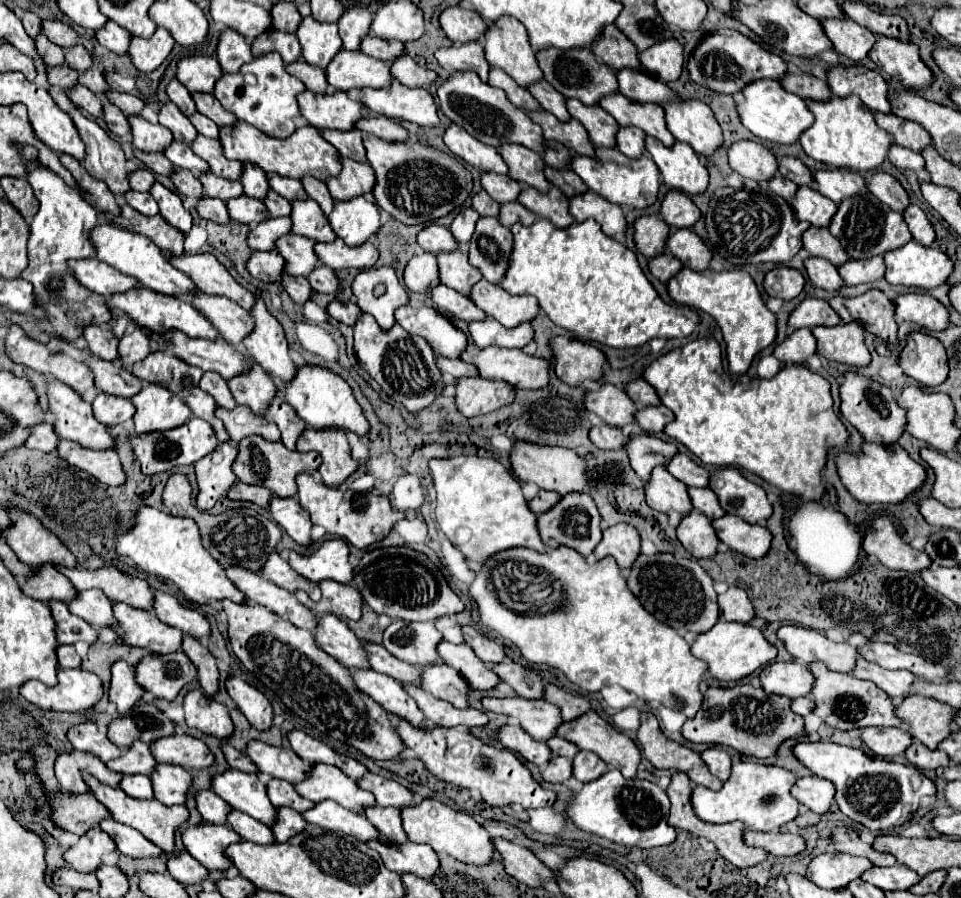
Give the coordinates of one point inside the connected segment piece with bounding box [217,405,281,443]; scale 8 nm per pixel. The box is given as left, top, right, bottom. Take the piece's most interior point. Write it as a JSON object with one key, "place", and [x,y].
{"place":[241,422]}

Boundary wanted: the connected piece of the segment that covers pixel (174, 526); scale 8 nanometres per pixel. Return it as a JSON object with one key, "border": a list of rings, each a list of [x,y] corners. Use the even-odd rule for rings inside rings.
{"border":[[[141,507],[135,515],[135,527],[117,539],[115,549],[119,555],[127,555],[129,559],[133,559],[139,569],[173,581],[187,599],[199,605],[209,605],[223,599],[239,605],[249,601],[245,593],[241,593],[225,575],[225,567],[219,565],[217,559],[213,559],[213,555],[203,547],[199,527],[193,519],[171,517],[159,509]]]}

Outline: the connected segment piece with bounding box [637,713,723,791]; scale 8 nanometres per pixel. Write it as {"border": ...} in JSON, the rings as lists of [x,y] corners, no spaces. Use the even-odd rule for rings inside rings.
{"border":[[[645,713],[641,717],[641,727],[637,731],[637,743],[643,747],[645,757],[657,767],[657,769],[675,769],[689,775],[689,779],[695,785],[705,785],[713,791],[719,791],[723,787],[723,781],[711,775],[705,761],[699,753],[687,749],[685,745],[679,745],[663,735],[659,729],[659,721],[653,713]]]}

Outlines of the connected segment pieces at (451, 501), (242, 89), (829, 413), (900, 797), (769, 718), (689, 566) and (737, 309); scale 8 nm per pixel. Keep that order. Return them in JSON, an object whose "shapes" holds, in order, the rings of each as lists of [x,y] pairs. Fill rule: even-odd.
{"shapes":[[[[461,455],[453,459],[431,459],[429,467],[437,491],[435,521],[465,559],[483,565],[495,553],[513,547],[545,551],[545,543],[537,531],[537,515],[529,511],[521,483],[497,459]]],[[[271,51],[255,57],[251,63],[245,63],[239,73],[223,73],[215,83],[213,95],[237,119],[255,125],[259,131],[271,137],[287,139],[297,129],[297,117],[301,117],[297,105],[297,93],[301,91],[305,91],[305,85],[297,77],[289,75],[285,71],[281,55],[277,51]]],[[[703,337],[651,361],[643,369],[643,379],[655,387],[661,403],[675,415],[675,421],[665,425],[665,435],[683,443],[705,465],[733,465],[747,469],[781,491],[799,495],[803,501],[819,501],[823,497],[825,487],[821,471],[825,467],[827,451],[831,447],[843,447],[849,433],[833,411],[829,381],[819,373],[813,373],[803,365],[787,365],[771,379],[755,377],[749,383],[739,383],[721,369],[721,349],[717,339]]],[[[819,741],[799,743],[795,747],[795,755],[811,773],[829,779],[837,787],[835,801],[839,809],[849,819],[861,823],[871,831],[887,831],[901,827],[903,823],[911,821],[913,813],[919,809],[921,797],[935,797],[937,793],[935,783],[923,773],[919,773],[917,767],[869,757],[863,749]]],[[[737,685],[731,689],[709,687],[705,691],[705,699],[697,717],[689,719],[683,725],[683,737],[687,741],[733,747],[735,751],[753,755],[757,759],[773,757],[785,739],[805,735],[807,731],[803,725],[803,717],[791,711],[791,699],[765,693],[759,685]]],[[[661,553],[653,557],[639,555],[639,559],[629,571],[627,585],[657,621],[667,623],[677,633],[705,633],[719,619],[719,605],[717,593],[713,589],[713,579],[693,559],[675,557],[671,553]]],[[[683,267],[673,279],[669,279],[667,291],[675,303],[705,311],[719,323],[725,343],[727,343],[729,371],[733,375],[745,373],[749,369],[753,357],[775,341],[775,335],[777,335],[775,313],[771,313],[767,309],[765,301],[761,299],[759,291],[757,291],[755,281],[743,269],[693,271],[693,269]]]]}

